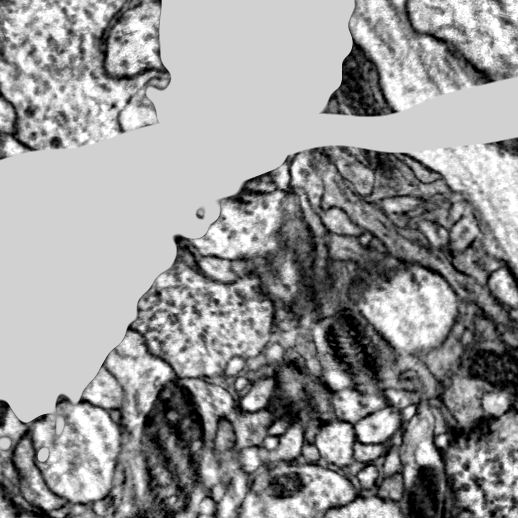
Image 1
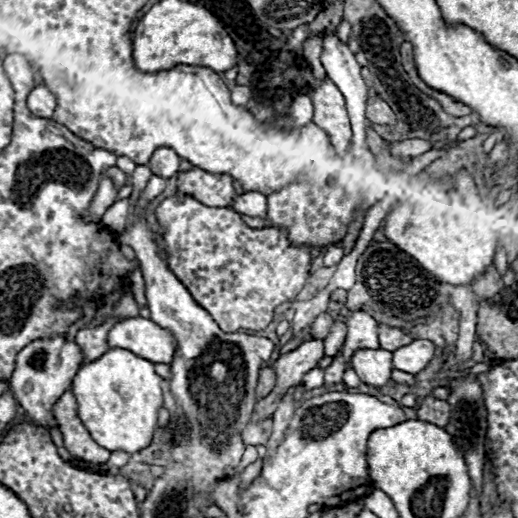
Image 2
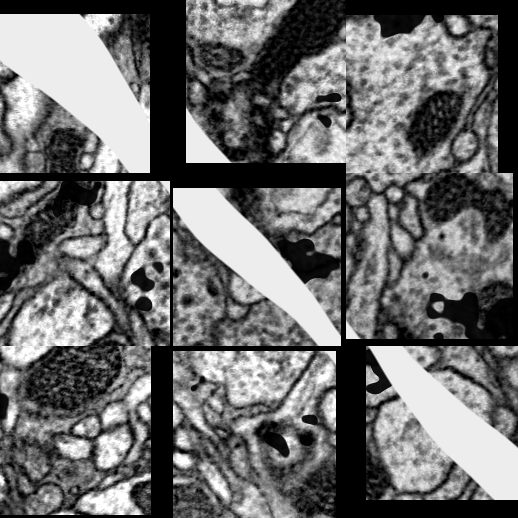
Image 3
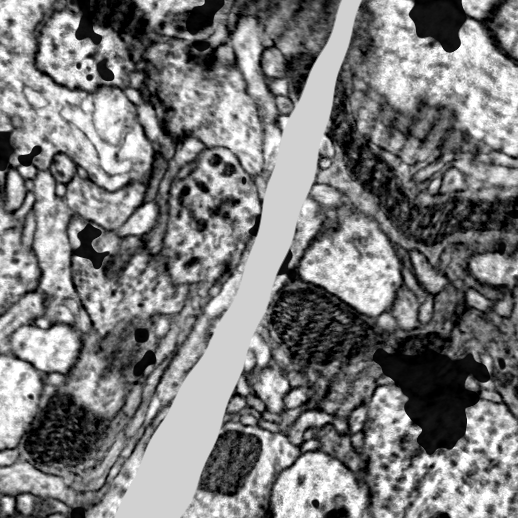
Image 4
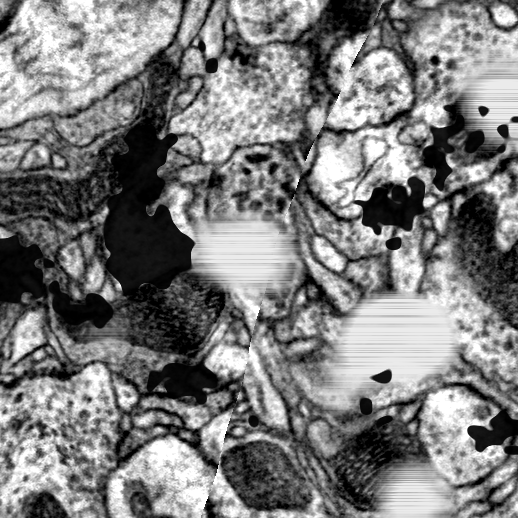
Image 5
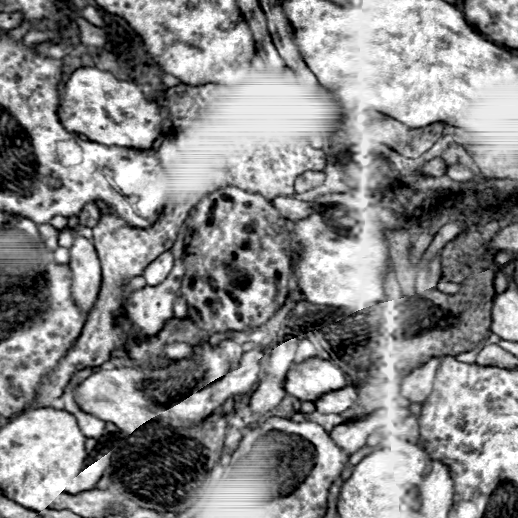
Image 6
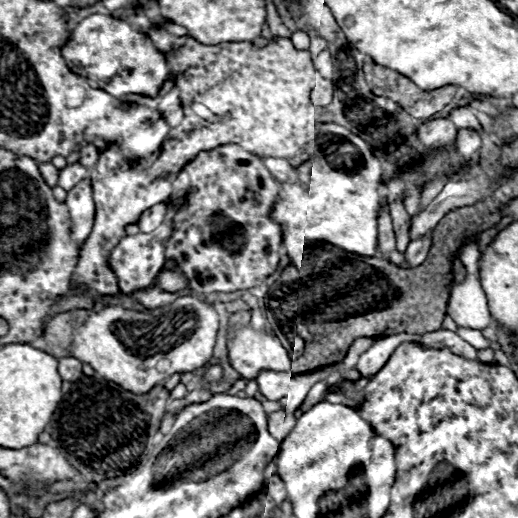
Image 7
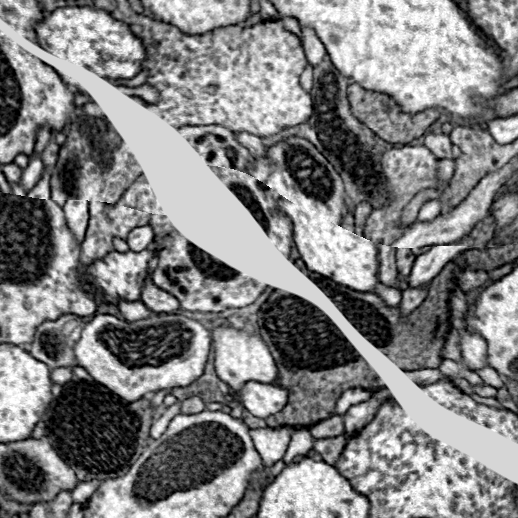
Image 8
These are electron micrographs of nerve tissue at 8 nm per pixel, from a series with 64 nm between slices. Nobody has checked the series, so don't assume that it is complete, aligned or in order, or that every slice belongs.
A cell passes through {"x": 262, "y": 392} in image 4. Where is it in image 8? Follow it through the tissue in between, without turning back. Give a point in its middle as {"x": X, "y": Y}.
{"x": 240, "y": 358}

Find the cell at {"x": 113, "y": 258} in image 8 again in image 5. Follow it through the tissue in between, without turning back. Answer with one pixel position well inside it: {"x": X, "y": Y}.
{"x": 339, "y": 294}

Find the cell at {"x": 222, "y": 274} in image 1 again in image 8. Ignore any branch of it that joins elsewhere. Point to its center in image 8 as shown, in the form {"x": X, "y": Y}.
{"x": 139, "y": 239}

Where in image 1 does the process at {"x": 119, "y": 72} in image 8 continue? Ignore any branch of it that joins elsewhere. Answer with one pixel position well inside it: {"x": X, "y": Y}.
{"x": 152, "y": 36}

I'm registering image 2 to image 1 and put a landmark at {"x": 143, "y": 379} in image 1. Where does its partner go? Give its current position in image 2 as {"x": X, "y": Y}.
{"x": 188, "y": 332}

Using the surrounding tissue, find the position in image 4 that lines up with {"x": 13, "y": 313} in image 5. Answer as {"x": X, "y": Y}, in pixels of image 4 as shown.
{"x": 485, "y": 336}

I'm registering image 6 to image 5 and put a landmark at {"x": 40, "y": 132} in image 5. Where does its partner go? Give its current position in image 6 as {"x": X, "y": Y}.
{"x": 454, "y": 140}

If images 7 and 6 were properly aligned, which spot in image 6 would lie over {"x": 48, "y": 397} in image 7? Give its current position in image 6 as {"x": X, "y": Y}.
{"x": 71, "y": 456}

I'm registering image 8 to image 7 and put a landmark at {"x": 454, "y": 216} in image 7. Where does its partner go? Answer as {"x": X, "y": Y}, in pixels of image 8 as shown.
{"x": 461, "y": 257}

